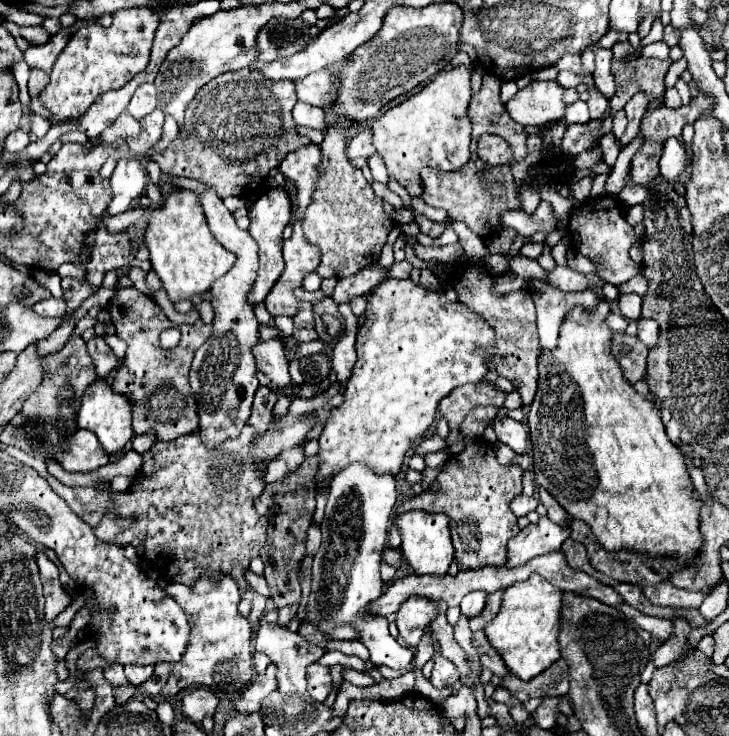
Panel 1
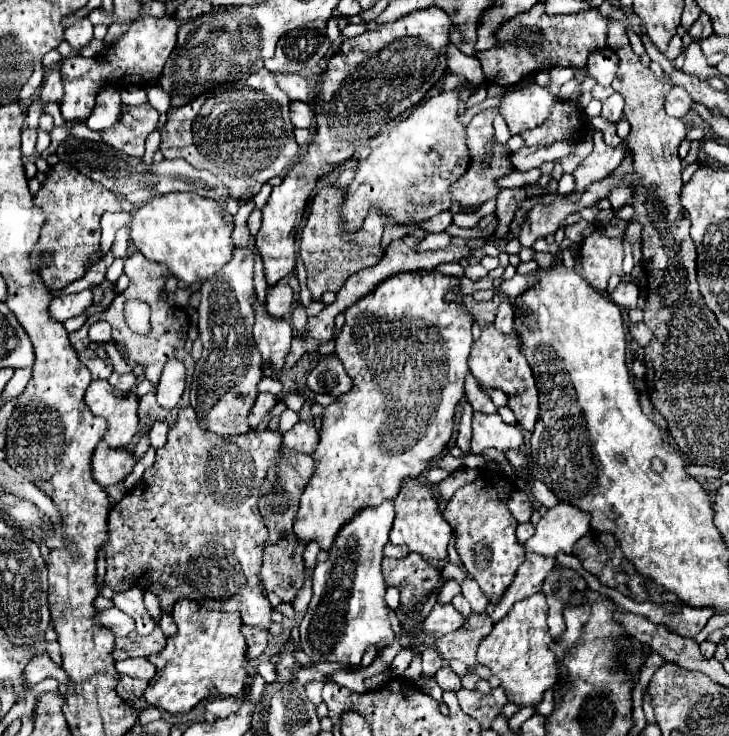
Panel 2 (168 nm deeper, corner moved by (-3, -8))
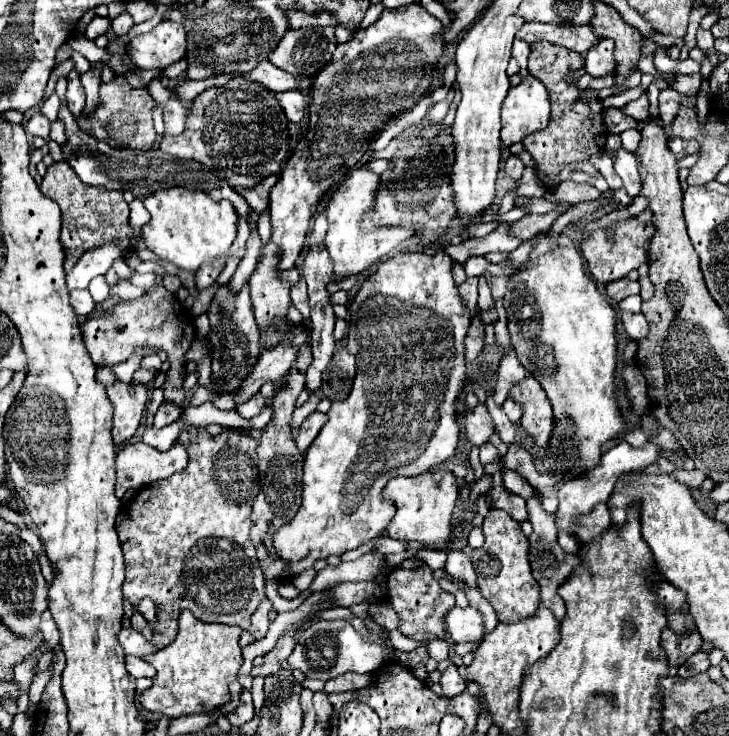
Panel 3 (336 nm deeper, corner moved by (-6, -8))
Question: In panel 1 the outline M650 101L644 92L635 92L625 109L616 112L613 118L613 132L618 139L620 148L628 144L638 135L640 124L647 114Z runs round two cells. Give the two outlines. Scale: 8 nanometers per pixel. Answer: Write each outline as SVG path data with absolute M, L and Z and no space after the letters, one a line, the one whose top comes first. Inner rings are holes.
M635 92L634 96L628 101L625 107L627 127L624 135L622 135L622 139L618 141L620 148L631 142L638 135L641 121L645 114L647 114L647 106L649 103L650 101L644 92Z
M625 109L620 110L619 112L615 113L613 121L613 132L614 136L618 139L622 139L622 135L624 135L624 131L626 131L627 127L627 115L625 113Z

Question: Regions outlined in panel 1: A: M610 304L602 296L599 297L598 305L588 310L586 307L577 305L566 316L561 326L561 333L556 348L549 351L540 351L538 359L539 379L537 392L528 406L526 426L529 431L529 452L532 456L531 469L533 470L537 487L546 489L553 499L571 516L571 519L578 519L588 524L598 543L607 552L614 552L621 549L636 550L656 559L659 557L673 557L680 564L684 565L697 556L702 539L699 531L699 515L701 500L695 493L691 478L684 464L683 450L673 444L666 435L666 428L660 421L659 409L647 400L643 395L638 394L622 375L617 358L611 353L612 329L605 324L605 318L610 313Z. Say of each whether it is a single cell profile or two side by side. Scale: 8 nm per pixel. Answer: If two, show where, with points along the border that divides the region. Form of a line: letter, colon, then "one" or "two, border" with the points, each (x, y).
A: one

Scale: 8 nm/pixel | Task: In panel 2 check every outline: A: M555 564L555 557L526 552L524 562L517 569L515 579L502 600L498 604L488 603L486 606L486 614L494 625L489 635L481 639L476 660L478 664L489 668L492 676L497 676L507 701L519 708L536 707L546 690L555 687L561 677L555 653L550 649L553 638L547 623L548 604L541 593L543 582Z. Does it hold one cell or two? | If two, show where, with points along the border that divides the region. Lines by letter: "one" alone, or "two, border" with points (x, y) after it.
A: two, border (540, 592), (520, 599), (503, 617), (494, 623)

